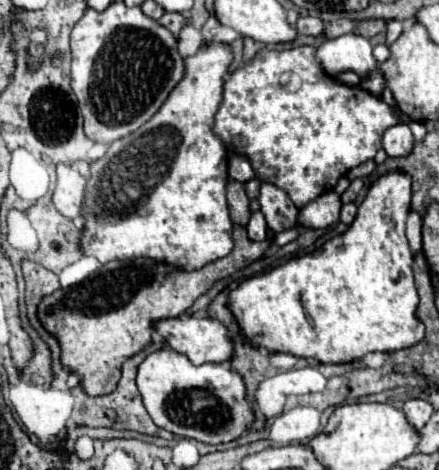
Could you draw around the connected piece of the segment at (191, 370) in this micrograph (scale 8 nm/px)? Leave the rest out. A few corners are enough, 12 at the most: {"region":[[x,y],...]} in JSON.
{"region":[[166,347],[138,365],[144,407],[178,437],[228,443],[254,421],[242,377]]}

